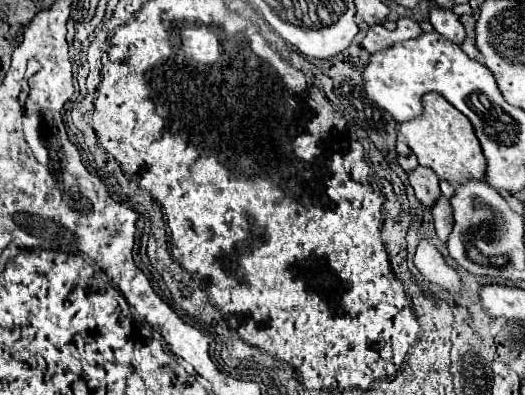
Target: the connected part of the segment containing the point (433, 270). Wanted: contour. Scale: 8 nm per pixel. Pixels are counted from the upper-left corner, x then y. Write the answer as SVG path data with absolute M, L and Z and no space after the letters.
M421 242L415 252L415 266L433 284L439 284L447 290L461 290L461 278L455 268L445 264L443 256L429 242Z

